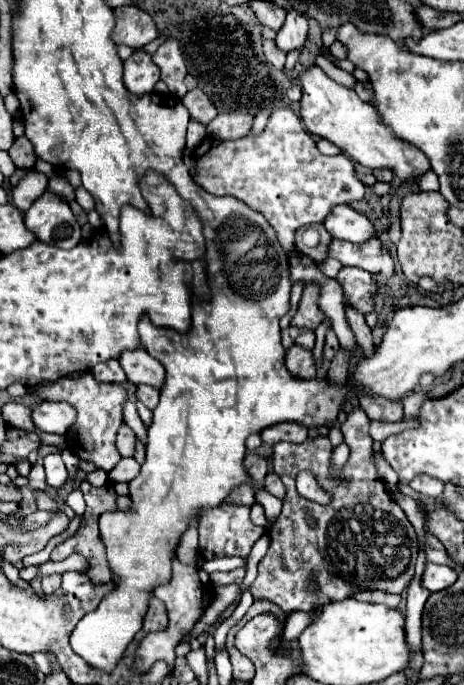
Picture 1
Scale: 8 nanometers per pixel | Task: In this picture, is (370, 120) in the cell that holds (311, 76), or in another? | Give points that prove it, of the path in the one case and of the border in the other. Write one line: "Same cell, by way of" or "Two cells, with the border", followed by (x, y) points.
Same cell, by way of (344, 105)

